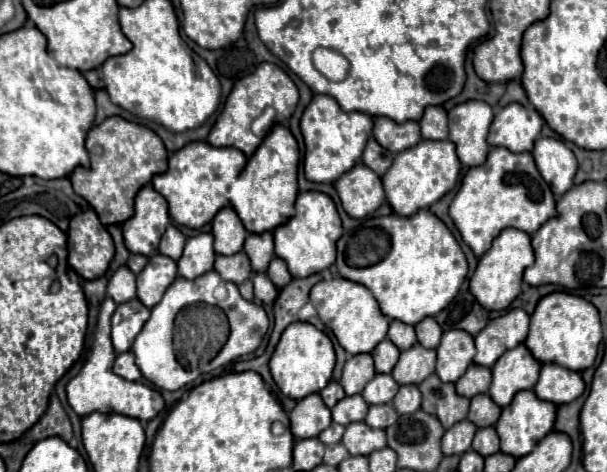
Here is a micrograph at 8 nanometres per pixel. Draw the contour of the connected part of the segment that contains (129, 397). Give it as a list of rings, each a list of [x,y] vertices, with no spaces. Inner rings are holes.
[[[105,297],[105,301],[101,303],[99,319],[97,319],[97,329],[95,329],[95,341],[93,341],[91,355],[89,355],[87,363],[83,365],[83,369],[79,371],[79,375],[69,381],[67,399],[69,399],[69,405],[73,407],[73,411],[79,417],[85,417],[93,411],[99,411],[99,413],[115,411],[115,413],[135,417],[135,419],[145,423],[145,421],[153,419],[165,407],[165,401],[163,401],[163,397],[157,389],[153,389],[153,387],[149,387],[141,381],[127,381],[127,379],[113,373],[115,349],[113,349],[109,333],[111,333],[111,317],[113,317],[115,309],[117,309],[115,301],[111,297]]]

